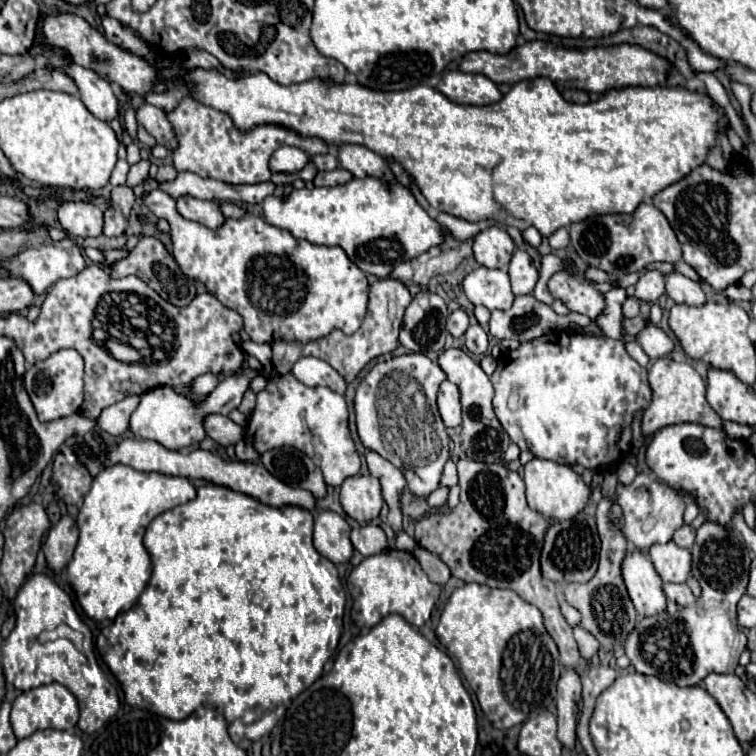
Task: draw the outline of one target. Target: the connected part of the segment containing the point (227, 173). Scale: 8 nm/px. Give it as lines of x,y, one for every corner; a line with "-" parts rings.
185,96
181,104
175,108
175,112
167,114
169,122
173,124
177,132
179,146
173,150
173,164
177,172
193,172
201,178
213,178
227,184
259,184
259,182
273,182
273,184
293,184
297,178
303,182
311,182
317,174
315,164
309,160
307,166
295,174
285,172
271,172
269,158
279,146
295,146
303,150
309,158
321,152
329,152
329,146
319,138
303,138
293,134
287,128
265,124
255,126
249,132
239,132
231,118
223,112
217,112
215,108
203,106
197,100

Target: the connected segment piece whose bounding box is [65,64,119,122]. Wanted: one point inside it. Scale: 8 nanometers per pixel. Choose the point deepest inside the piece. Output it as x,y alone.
95,92

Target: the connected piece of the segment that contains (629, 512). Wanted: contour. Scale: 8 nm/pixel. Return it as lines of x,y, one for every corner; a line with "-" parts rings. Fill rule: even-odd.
637,474
631,484
617,484
617,502
623,508
623,536
639,552
647,552
651,544
665,544
683,524
683,494
647,474

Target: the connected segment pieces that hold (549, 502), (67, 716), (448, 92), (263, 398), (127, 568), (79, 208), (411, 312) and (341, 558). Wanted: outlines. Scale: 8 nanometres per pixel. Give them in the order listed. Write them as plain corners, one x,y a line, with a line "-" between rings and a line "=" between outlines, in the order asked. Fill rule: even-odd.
533,458
529,464
525,464
523,480
527,486
529,508
539,512
545,518
553,518
557,522
571,520
573,516
577,516
577,512
585,510
589,496
591,496
591,488
583,482
583,478
579,474
573,472
571,466
567,466
567,464
561,466
561,464
555,464
551,460
=
51,682
51,684
39,686
39,688
21,692
15,698
13,710
11,710
11,726
13,726
13,732
15,732
15,736
19,740
31,736
37,730
45,730
47,726
49,728
55,728
55,730
73,732
75,726
77,726
77,722
79,722
79,706
77,706
77,700
75,700
75,696
65,686
61,686
57,682
=
461,70
447,72
437,86
449,100
457,104
485,106
503,98
497,84
481,74
465,74
=
291,372
271,378
267,388
257,394
247,430
251,444
259,454
281,446
295,446
305,452
321,468
329,486
341,486
345,478
359,474
361,460
347,426
345,398
323,386
305,386
=
125,464
105,466
95,476
77,514
79,542
71,560
73,564
69,562
67,566
67,580
89,618
115,618
137,602
151,576
151,558
143,546
145,528
155,516
193,498
195,488
183,476
137,472
=
63,202
59,222
73,236
99,236
103,230
103,210
91,202
=
419,292
405,310
399,342
411,352
439,352
445,346
449,310
441,296
=
323,510
315,516
315,530
313,530
313,544
317,552
329,558
335,564
349,562
353,556
353,544
349,540
351,526
345,518
331,510

